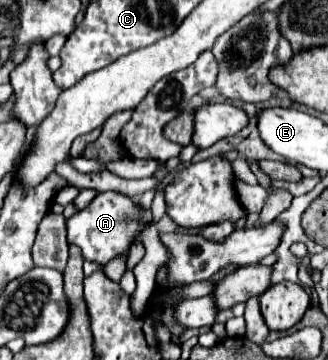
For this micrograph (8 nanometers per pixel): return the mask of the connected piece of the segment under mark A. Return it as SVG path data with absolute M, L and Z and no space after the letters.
M106 191L106 193L98 193L88 207L84 207L66 221L68 241L82 249L86 261L96 261L100 265L106 265L118 253L128 251L130 239L132 235L140 233L142 223L144 223L142 211L138 211L136 203L130 197L114 191Z

